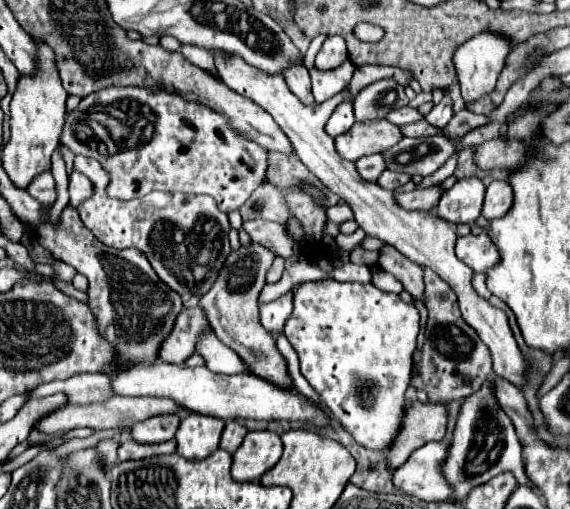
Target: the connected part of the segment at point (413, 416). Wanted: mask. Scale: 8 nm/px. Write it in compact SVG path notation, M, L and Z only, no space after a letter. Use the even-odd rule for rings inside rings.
M412 400L406 408L404 426L396 436L396 442L386 452L390 468L402 466L408 456L424 446L428 440L442 440L448 426L448 408L446 404L422 404Z

